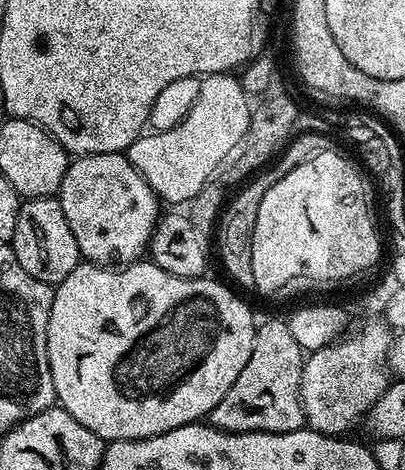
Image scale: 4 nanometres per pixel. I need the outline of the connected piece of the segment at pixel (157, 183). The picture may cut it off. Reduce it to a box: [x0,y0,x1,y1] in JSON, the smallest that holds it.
[126,74,250,204]

